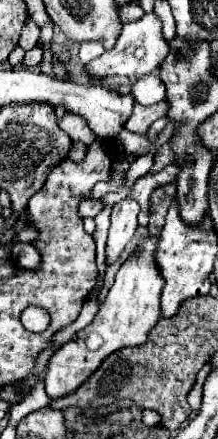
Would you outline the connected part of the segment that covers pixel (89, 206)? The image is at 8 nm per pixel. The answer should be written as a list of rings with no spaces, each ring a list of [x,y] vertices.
[[[87,199],[83,200],[79,205],[79,216],[81,218],[91,217],[94,218],[103,210],[100,200]]]

